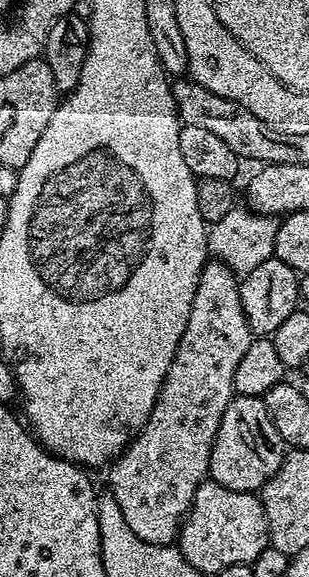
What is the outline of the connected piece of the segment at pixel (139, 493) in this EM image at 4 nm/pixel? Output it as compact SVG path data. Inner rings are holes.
M206 263L195 290L195 298L191 302L187 326L179 338L175 358L161 384L161 393L151 410L151 418L147 418L147 422L129 441L125 451L108 469L108 491L119 502L119 510L123 510L127 526L131 526L131 530L135 530L135 534L139 534L143 542L172 545L176 541L177 533L181 531L181 522L189 513L189 507L195 498L195 490L199 490L201 483L209 476L211 446L215 442L223 410L227 410L235 395L235 370L239 367L243 354L247 354L247 346L253 339L255 337L249 330L243 310L238 277L223 263Z

